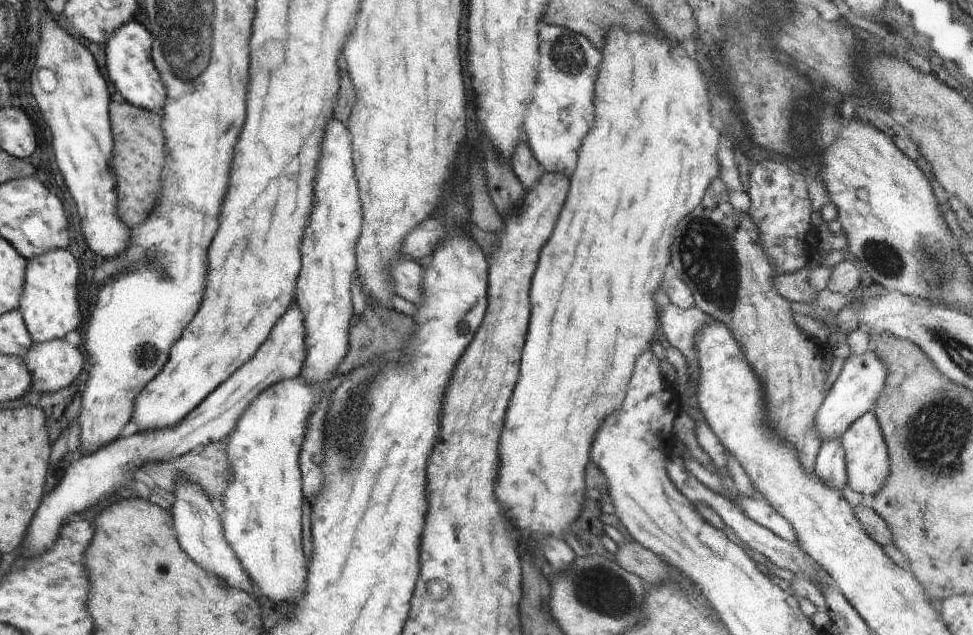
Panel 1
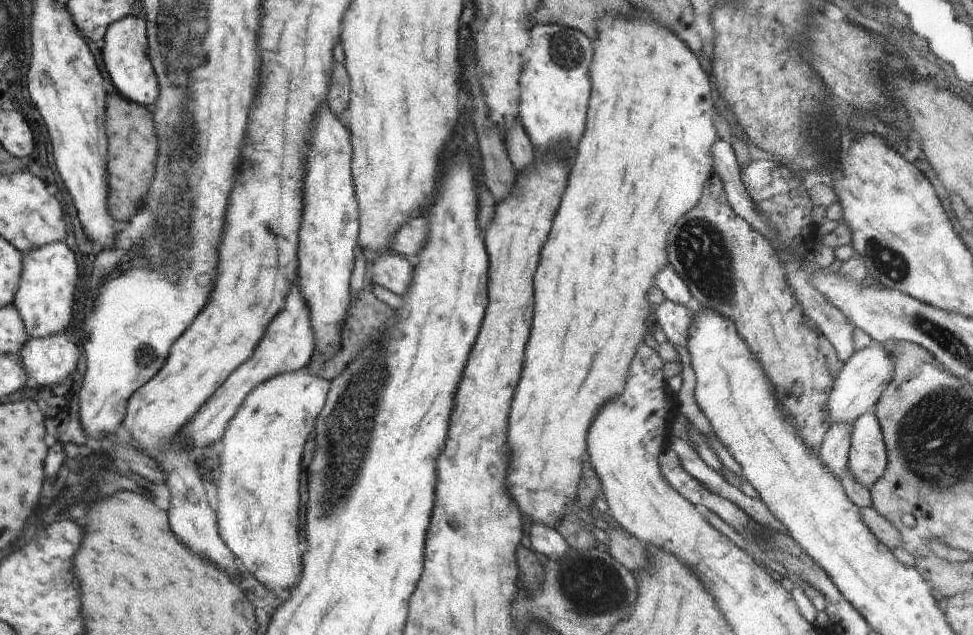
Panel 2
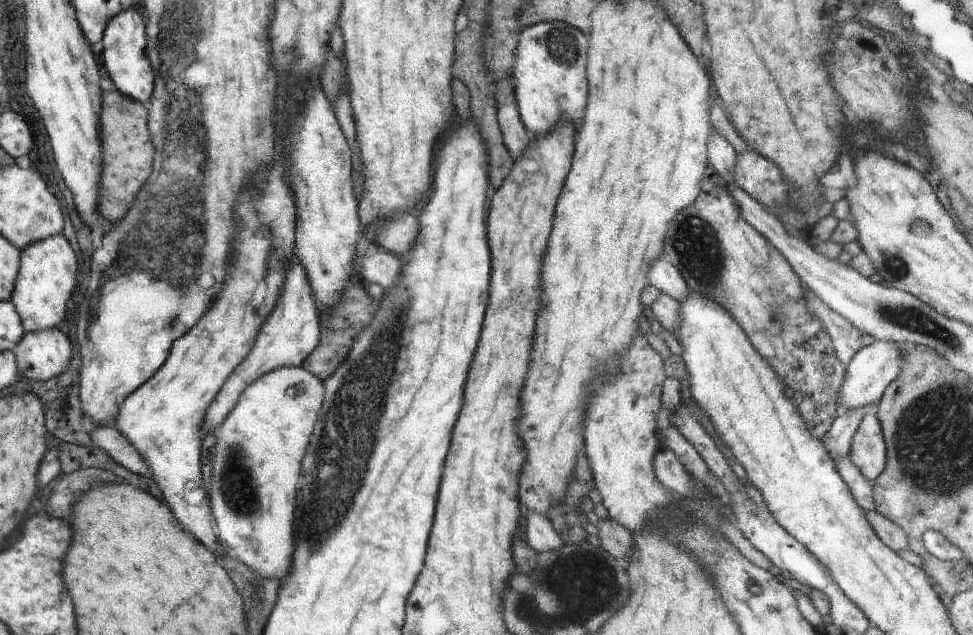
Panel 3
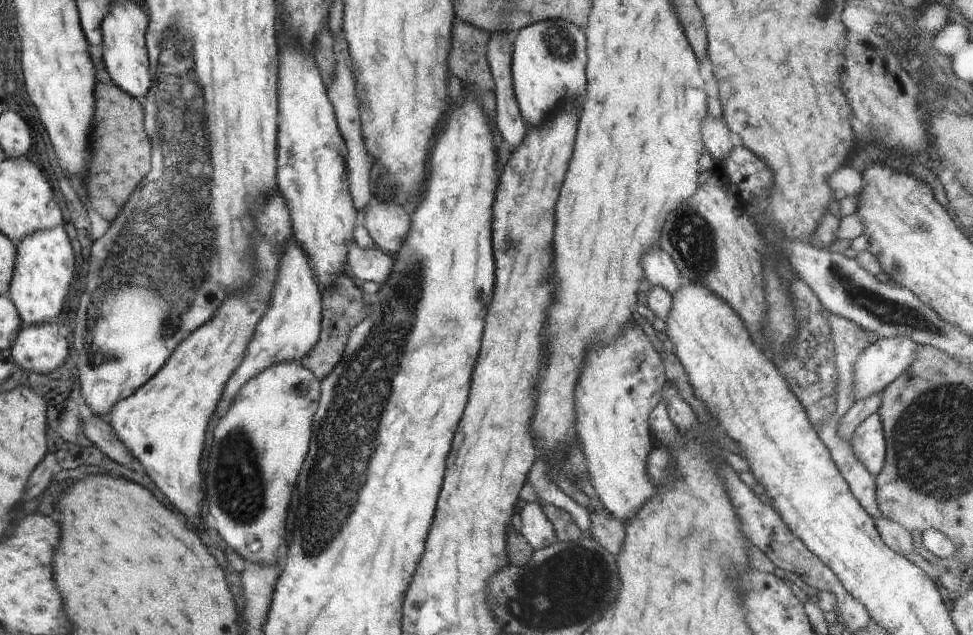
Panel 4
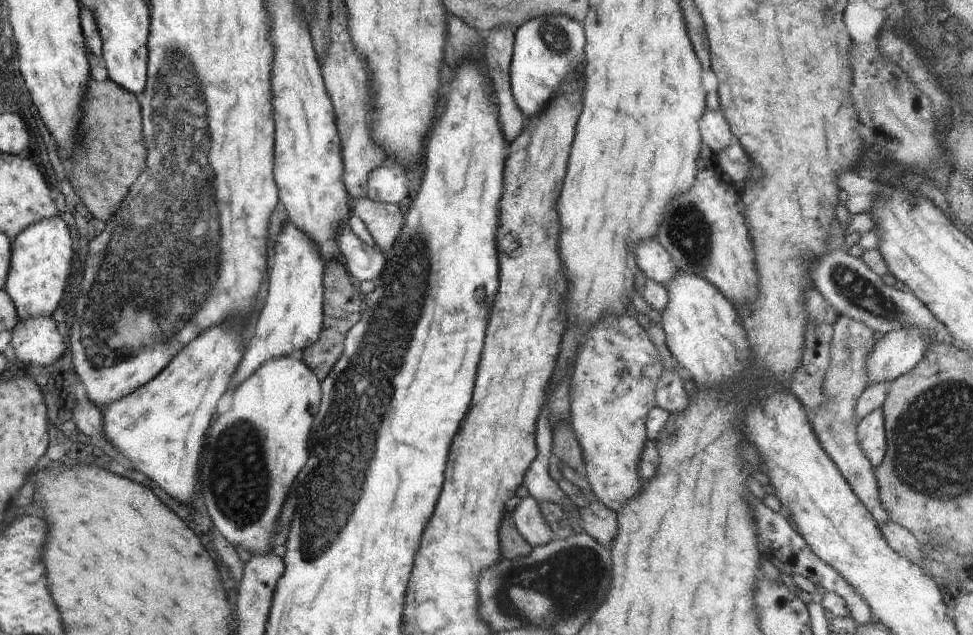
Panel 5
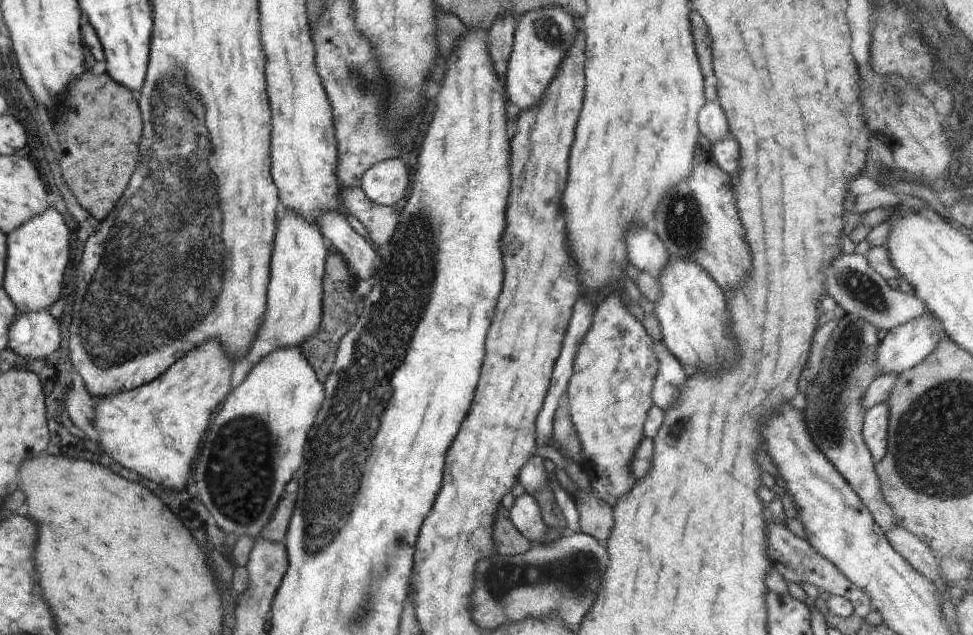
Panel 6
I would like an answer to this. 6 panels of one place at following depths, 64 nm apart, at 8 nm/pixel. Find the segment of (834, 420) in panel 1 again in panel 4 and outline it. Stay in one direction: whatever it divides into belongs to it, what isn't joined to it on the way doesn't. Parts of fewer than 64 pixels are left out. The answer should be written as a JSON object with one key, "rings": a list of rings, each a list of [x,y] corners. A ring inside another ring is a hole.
{"rings":[[[906,337],[878,339],[870,344],[854,364],[854,402],[870,398],[872,394],[881,394],[895,378],[904,374],[914,362],[918,346],[912,338]]]}

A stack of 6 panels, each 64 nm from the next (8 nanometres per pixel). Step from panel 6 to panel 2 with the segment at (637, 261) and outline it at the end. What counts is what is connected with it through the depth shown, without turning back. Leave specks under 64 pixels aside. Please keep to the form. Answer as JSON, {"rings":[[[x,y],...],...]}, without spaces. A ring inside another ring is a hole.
{"rings":[[[662,268],[660,274],[656,274],[656,278],[654,278],[654,285],[663,292],[665,298],[670,302],[681,304],[692,311],[696,311],[700,307],[686,283],[672,268]]]}

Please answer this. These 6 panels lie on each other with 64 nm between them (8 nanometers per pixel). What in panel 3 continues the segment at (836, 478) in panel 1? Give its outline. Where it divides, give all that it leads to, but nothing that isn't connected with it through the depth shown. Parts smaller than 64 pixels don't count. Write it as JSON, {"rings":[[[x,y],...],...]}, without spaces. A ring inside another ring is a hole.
{"rings":[[[876,405],[872,407],[864,407],[860,410],[852,410],[846,412],[834,419],[832,426],[828,429],[827,434],[823,438],[824,448],[828,450],[830,458],[834,461],[836,467],[836,460],[834,458],[846,458],[851,452],[851,442],[862,418],[868,412],[875,411]]]}

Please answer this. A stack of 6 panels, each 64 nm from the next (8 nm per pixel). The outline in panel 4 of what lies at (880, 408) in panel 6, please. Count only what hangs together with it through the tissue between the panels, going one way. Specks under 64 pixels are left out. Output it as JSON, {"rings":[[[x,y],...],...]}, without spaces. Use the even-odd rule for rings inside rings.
{"rings":[[[872,413],[856,430],[851,438],[856,458],[866,466],[872,478],[884,468],[886,439],[878,413]]]}

